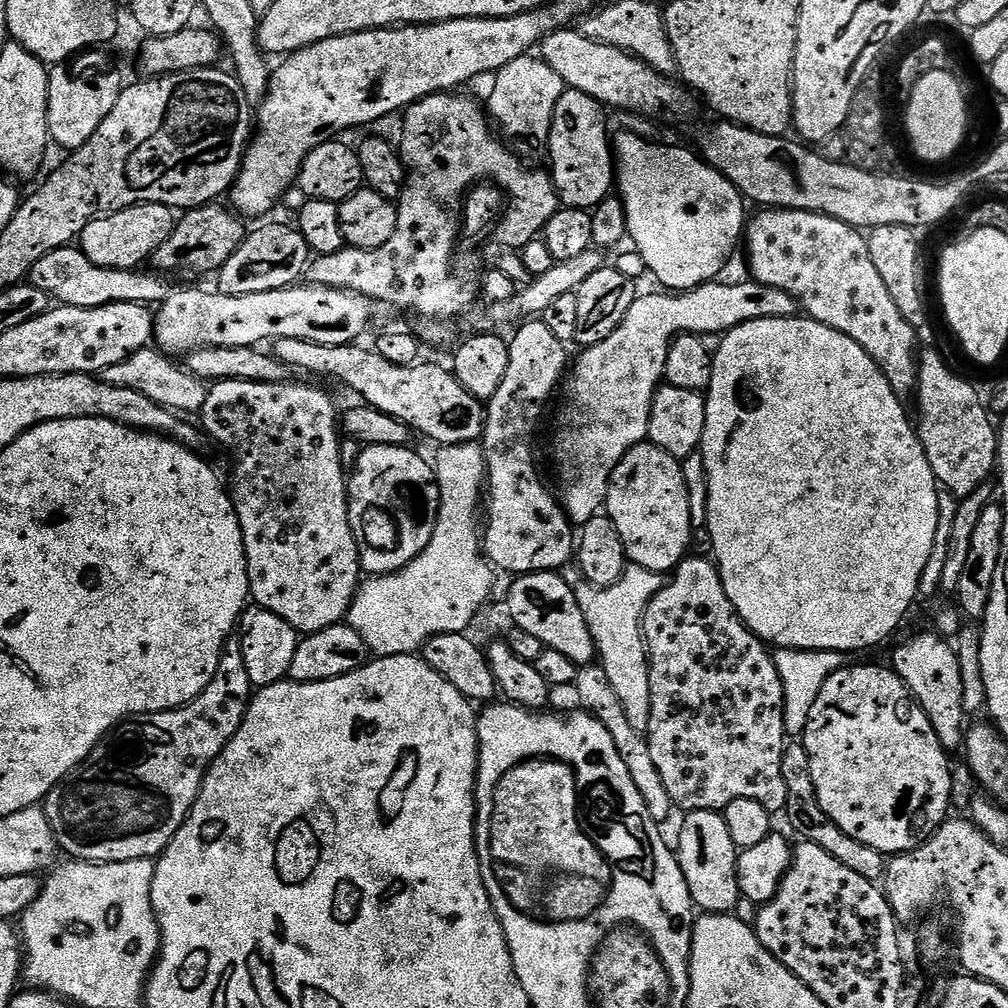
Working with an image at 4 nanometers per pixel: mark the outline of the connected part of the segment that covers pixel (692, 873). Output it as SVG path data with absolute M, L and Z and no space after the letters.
M690 812L683 817L680 841L674 844L676 859L686 878L693 905L704 914L732 914L741 898L736 873L738 849L720 812Z

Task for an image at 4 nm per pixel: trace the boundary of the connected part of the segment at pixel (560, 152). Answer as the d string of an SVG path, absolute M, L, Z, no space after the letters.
M569 88L555 106L546 154L550 158L550 175L565 208L594 210L615 187L614 150L604 112L605 107L596 99Z

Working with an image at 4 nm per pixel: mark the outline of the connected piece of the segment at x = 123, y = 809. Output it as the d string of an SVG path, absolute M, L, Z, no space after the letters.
M229 639L224 646L224 655L220 658L220 665L206 690L196 700L184 705L183 708L173 708L171 712L150 712L147 716L129 718L116 725L96 747L90 757L90 762L83 767L75 768L62 783L52 789L52 793L43 801L42 807L48 816L50 826L56 835L57 845L69 852L71 859L76 862L89 864L113 864L114 862L130 862L131 860L151 860L159 857L160 853L167 848L168 843L178 834L178 830L184 824L184 819L190 814L194 802L200 793L200 787L204 784L204 775L208 773L212 763L222 754L222 750L238 734L242 722L248 713L248 706L252 703L254 685L250 682L250 674L246 674L246 662L242 656L239 639Z

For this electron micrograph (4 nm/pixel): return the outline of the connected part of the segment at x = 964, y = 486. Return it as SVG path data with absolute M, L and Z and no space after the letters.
M926 350L921 351L921 354L918 358L918 371L917 371L917 391L916 399L918 398L918 404L920 406L920 420L917 419L916 429L917 436L922 442L923 449L926 450L926 456L930 461L931 469L934 470L935 478L938 484L941 485L943 489L946 489L955 499L961 500L968 497L974 492L981 484L985 484L989 481L988 477L991 472L995 471L995 468L998 464L998 455L999 455L999 433L995 423L991 422L989 409L984 405L982 406L980 402L980 396L977 390L964 378L956 374L942 358L941 354L936 350Z

